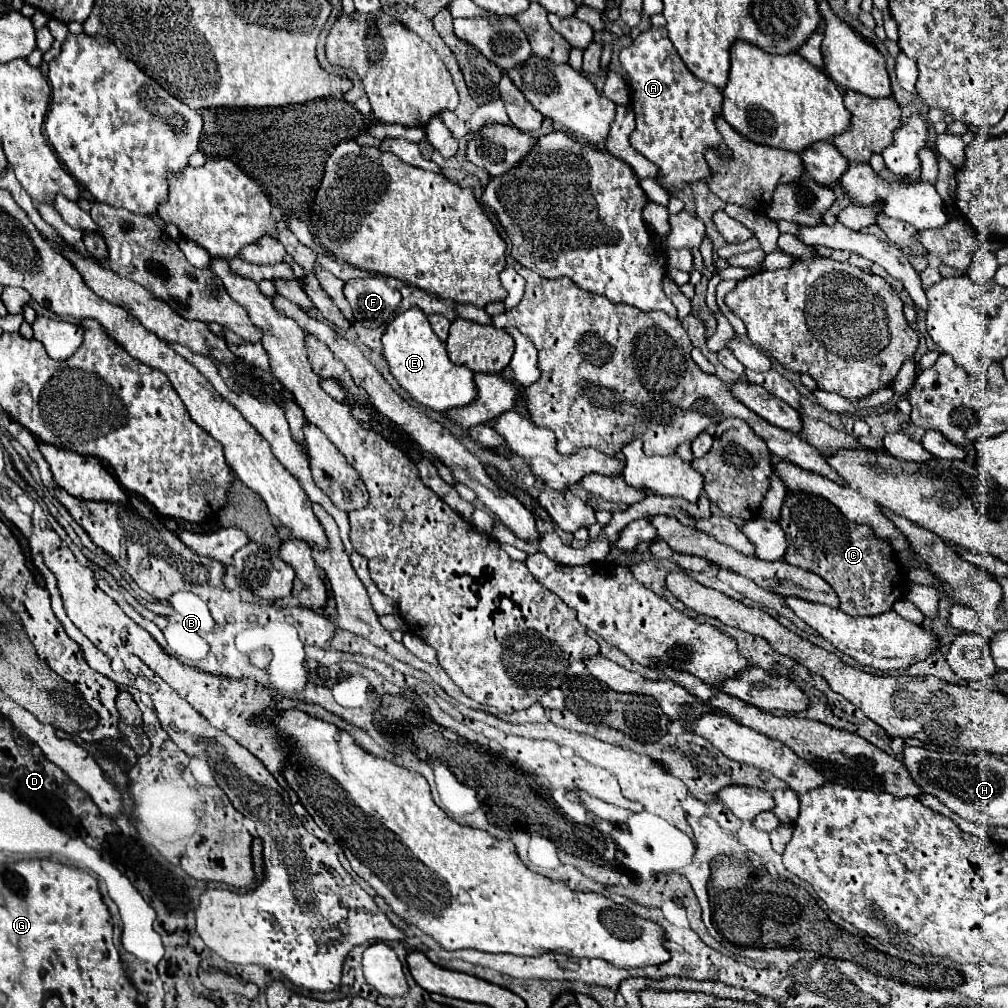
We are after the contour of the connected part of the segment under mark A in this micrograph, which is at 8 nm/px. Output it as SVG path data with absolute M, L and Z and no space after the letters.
M651 27L639 33L629 47L621 49L619 63L633 87L631 107L635 111L635 131L629 141L637 153L659 169L657 185L673 193L695 181L707 183L713 171L705 161L705 151L713 149L725 159L731 157L729 147L715 127L715 117L723 113L721 89L699 81L685 67L665 27Z

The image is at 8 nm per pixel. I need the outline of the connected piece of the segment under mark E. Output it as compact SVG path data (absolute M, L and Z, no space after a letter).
M411 307L399 313L383 335L383 357L389 363L391 373L397 383L421 405L433 411L449 411L457 407L465 407L477 399L477 385L473 381L475 373L467 367L457 367L449 361L445 343L439 341L427 321L427 317Z

